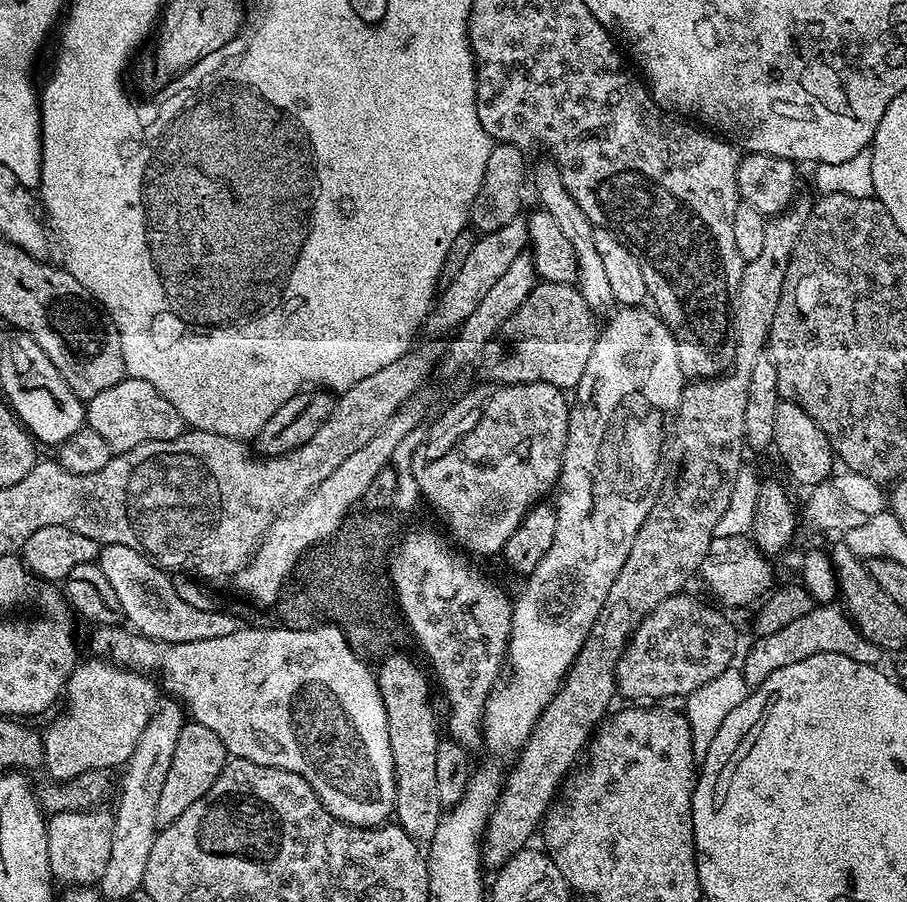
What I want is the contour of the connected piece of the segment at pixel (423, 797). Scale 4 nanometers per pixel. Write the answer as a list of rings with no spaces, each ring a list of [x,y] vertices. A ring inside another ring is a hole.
[[[395,652],[385,655],[379,661],[380,668],[378,667],[380,693],[386,706],[386,722],[390,730],[390,754],[394,754],[396,775],[394,820],[406,830],[406,834],[412,836],[413,840],[427,842],[432,839],[434,830],[438,830],[438,822],[442,815],[434,771],[442,732],[436,729],[436,712],[432,709],[433,685],[430,683],[429,673],[423,667],[420,669],[410,657]]]

